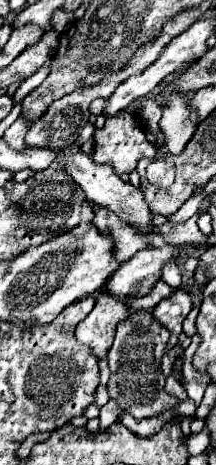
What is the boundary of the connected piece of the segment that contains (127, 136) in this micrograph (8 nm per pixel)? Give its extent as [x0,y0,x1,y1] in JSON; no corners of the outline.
[92,112,156,176]

